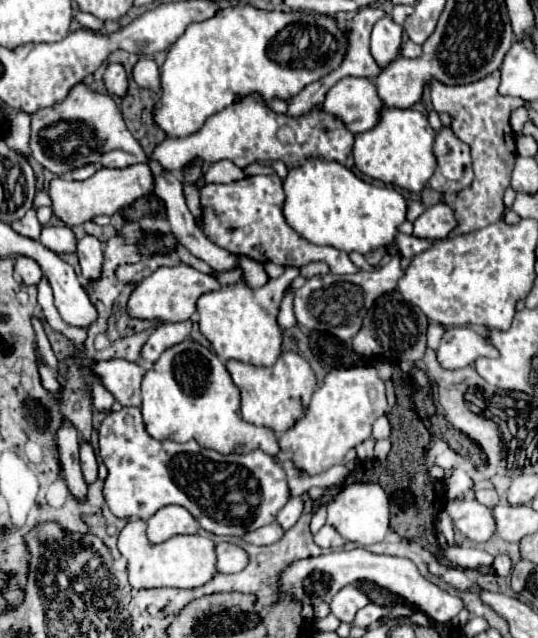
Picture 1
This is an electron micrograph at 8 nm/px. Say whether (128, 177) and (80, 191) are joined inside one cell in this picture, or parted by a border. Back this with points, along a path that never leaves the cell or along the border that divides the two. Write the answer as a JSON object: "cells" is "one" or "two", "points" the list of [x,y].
{"cells":"one","points":[[104,186]]}

